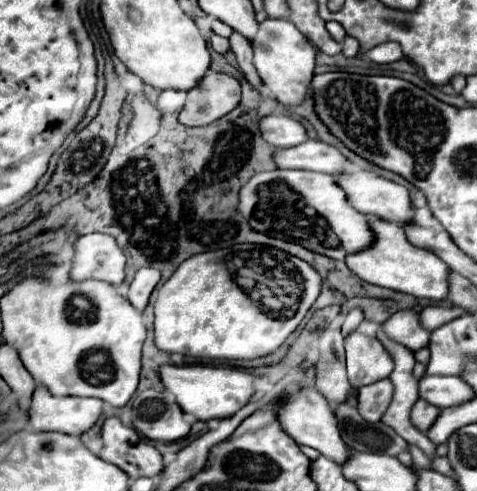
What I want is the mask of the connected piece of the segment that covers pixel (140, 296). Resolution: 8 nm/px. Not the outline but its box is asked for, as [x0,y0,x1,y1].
[128,268,160,310]

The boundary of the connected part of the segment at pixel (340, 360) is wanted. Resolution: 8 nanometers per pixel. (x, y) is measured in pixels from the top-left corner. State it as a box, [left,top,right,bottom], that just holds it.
[316,326,352,402]

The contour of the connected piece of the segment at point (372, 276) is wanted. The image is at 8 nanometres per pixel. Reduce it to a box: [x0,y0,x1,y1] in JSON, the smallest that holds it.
[346,218,450,302]

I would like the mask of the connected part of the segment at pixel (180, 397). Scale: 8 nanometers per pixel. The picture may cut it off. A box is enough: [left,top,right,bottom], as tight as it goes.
[160,366,258,420]

